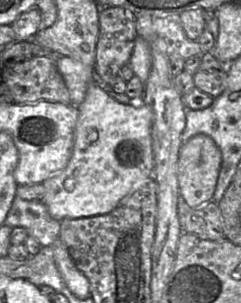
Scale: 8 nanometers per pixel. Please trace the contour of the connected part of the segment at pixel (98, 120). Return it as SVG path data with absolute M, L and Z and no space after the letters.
M94 78L85 99L77 106L79 115L75 128L72 155L67 166L49 177L42 184L45 194L41 200L49 214L56 220L91 217L111 212L121 200L154 177L154 156L152 149L152 111L143 102L123 104L115 100Z

